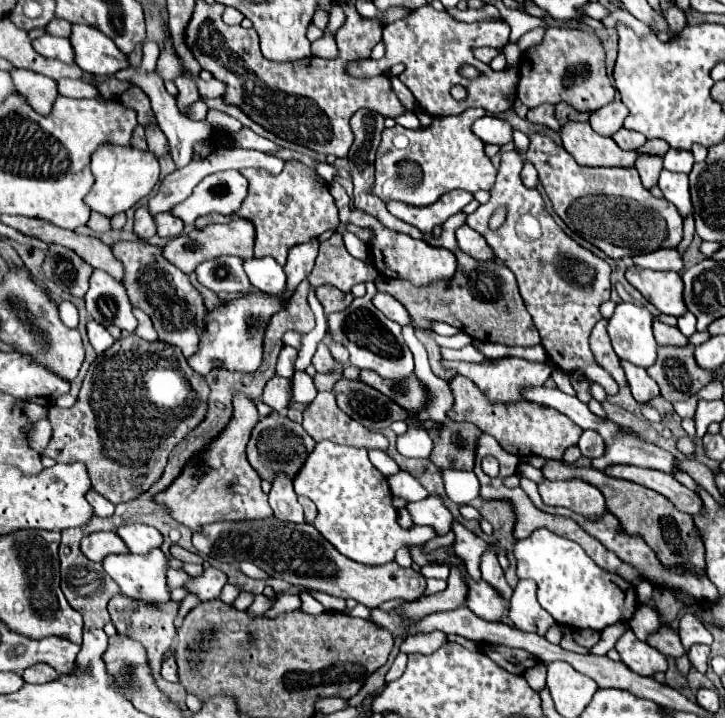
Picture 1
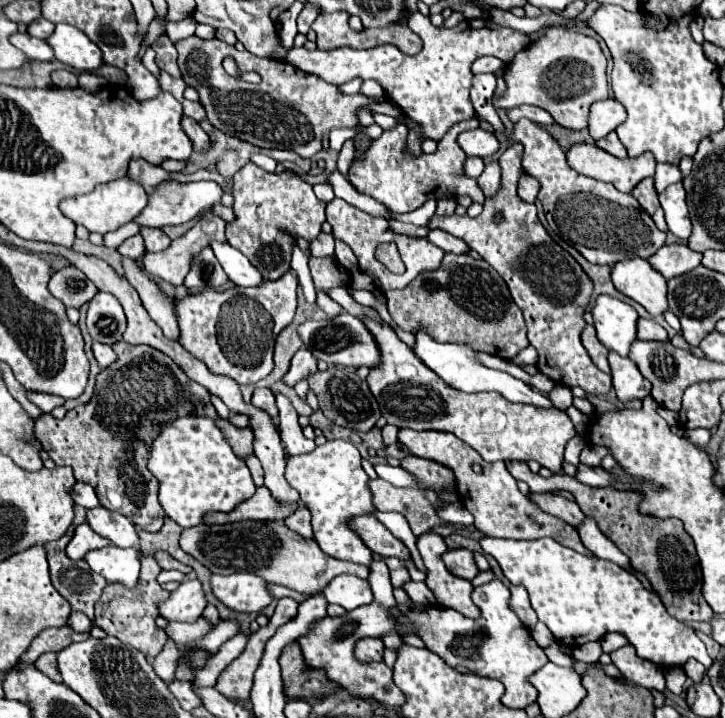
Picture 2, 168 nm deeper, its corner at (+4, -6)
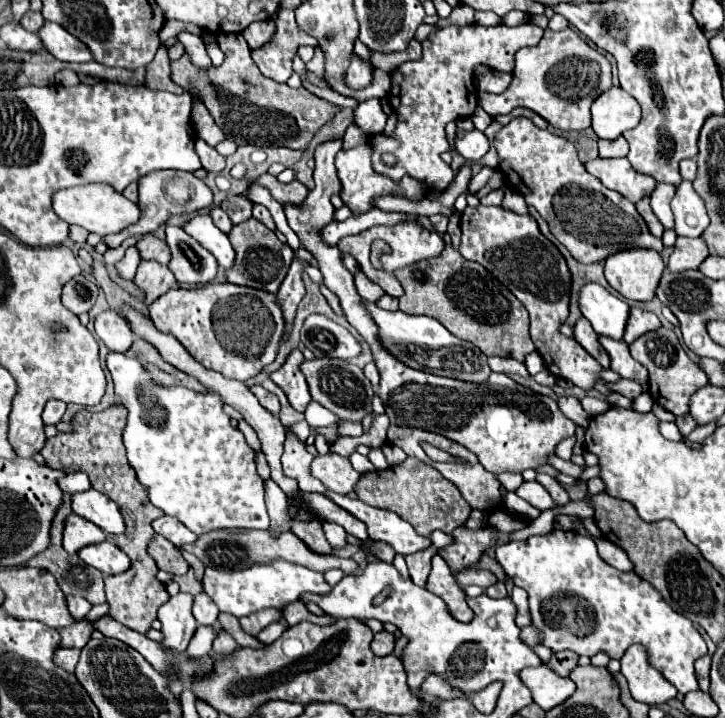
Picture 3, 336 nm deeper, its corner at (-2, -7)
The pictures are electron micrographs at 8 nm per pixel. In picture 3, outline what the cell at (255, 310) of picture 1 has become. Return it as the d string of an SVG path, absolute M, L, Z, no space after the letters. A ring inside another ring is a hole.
M229 282L169 290L149 306L149 314L155 326L161 332L171 332L197 362L233 380L255 378L267 364L275 362L285 332L277 294Z

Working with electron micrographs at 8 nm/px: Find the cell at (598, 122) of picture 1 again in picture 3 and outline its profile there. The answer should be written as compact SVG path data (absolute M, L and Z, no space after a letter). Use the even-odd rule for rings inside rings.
M617 86L603 92L593 102L591 114L593 114L595 134L599 138L607 138L607 140L615 140L625 130L635 128L641 120L639 102Z

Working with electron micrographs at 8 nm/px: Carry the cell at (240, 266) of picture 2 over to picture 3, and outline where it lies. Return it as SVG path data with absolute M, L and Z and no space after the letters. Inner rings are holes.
M193 216L189 224L183 226L187 234L191 234L195 240L199 240L219 262L221 268L229 270L235 264L235 250L231 248L231 242L227 234L223 234L211 220L211 216Z

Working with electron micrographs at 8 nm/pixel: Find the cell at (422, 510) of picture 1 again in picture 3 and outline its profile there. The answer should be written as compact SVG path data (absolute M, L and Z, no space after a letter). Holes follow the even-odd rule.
M435 554L433 556L433 568L425 586L429 592L437 594L439 598L445 600L445 604L449 606L451 614L461 620L461 622L471 622L471 618L475 616L473 610L467 604L467 596L461 590L461 586L455 582L455 576L451 574L451 568L447 568L447 562Z

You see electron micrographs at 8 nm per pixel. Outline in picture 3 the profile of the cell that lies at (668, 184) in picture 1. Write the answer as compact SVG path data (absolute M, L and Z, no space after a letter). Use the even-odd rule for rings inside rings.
M683 180L671 200L671 210L675 216L675 232L679 236L697 238L709 226L709 216L703 200L693 190L691 182Z

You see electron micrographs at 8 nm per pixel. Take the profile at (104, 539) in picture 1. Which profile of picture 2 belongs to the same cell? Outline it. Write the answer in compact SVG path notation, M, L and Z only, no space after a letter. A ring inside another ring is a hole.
M81 523L81 525L75 527L75 535L67 545L67 557L77 561L77 559L83 559L87 551L101 549L105 545L111 545L111 543L105 537L97 535L87 523Z

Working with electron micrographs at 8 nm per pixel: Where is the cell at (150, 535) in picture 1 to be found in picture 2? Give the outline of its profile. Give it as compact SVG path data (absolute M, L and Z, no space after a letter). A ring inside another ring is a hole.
M95 507L85 511L87 523L101 535L107 537L113 545L119 547L139 547L139 535L135 525L117 511L105 507Z

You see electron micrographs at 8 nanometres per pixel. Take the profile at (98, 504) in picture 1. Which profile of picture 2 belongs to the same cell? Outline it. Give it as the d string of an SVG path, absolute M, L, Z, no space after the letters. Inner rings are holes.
M77 481L77 483L73 485L73 489L71 489L71 497L73 497L73 501L75 501L77 505L81 505L81 507L85 507L85 509L93 509L93 507L99 507L99 505L101 505L101 503L97 501L97 495L95 495L93 487L91 487L89 483Z

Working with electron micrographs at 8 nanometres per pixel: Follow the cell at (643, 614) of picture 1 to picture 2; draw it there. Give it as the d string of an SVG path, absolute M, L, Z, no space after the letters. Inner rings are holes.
M611 633L611 635L605 635L599 643L601 643L603 653L613 653L617 647L625 645L627 641L625 641L625 637L621 637L621 635L617 635L617 633Z

